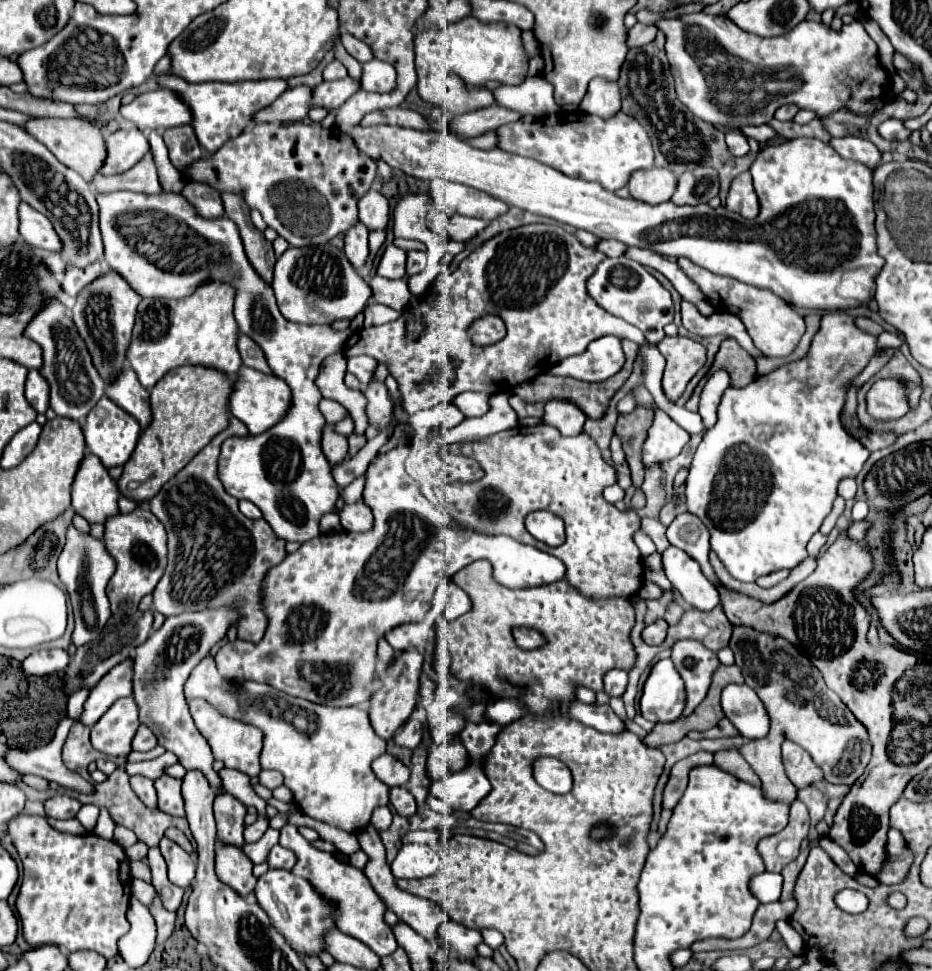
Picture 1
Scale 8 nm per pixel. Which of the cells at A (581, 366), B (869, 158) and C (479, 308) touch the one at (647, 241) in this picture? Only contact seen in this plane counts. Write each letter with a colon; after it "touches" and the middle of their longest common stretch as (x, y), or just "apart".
A: apart
B: touches (849, 159)
C: touches (565, 225)

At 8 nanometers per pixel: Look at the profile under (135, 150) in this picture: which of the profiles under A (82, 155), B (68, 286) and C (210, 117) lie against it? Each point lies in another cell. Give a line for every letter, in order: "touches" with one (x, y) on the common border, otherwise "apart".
A: touches (105, 154)
B: apart
C: apart

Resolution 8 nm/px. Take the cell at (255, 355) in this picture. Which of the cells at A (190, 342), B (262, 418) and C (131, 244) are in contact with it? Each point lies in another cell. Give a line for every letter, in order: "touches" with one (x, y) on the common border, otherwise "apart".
A: touches (237, 349)
B: touches (256, 369)
C: touches (259, 347)

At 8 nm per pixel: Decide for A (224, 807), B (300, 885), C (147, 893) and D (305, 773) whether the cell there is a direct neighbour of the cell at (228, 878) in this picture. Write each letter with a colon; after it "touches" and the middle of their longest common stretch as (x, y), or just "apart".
A: touches (229, 845)
B: touches (254, 887)
C: apart
D: apart

